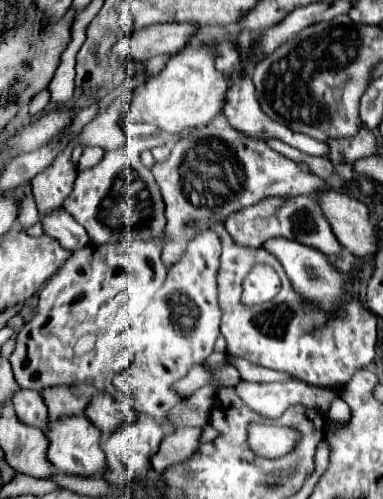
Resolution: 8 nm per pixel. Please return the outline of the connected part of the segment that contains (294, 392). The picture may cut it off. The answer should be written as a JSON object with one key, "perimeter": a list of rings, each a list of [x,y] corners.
{"perimeter":[[[289,379],[285,383],[247,383],[241,381],[235,385],[237,395],[243,403],[263,415],[263,417],[281,417],[283,411],[291,405],[305,405],[306,408],[328,411],[331,401],[338,396],[336,389],[311,387],[297,379]]]}

